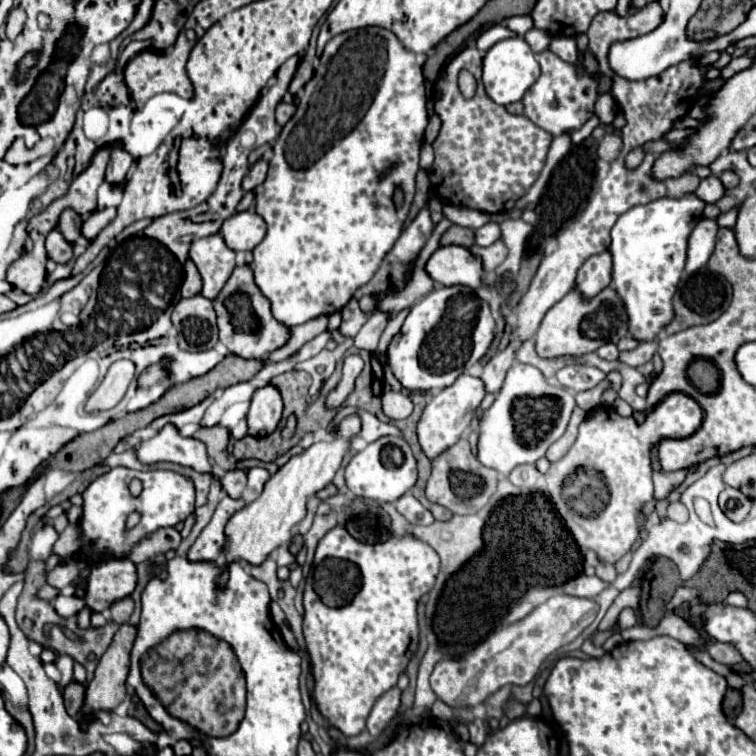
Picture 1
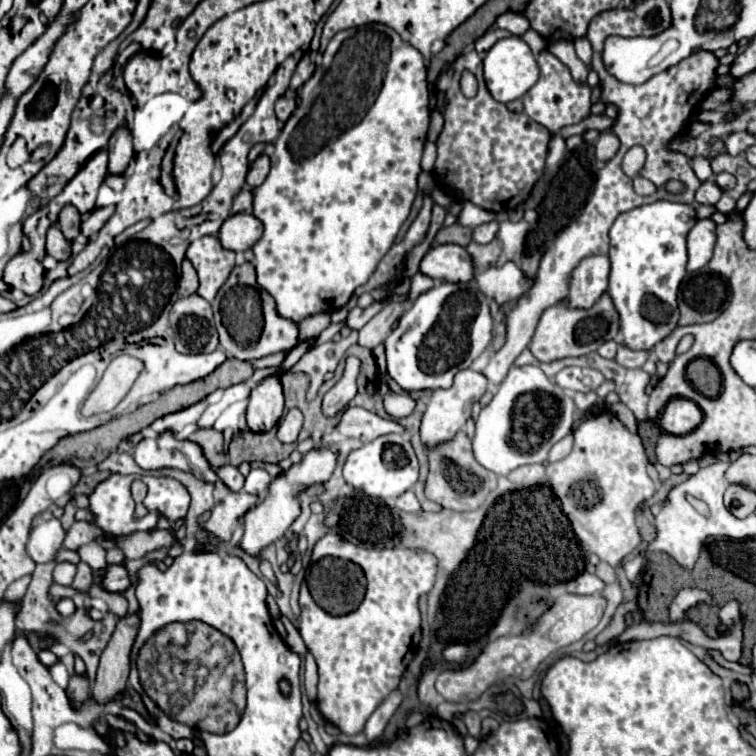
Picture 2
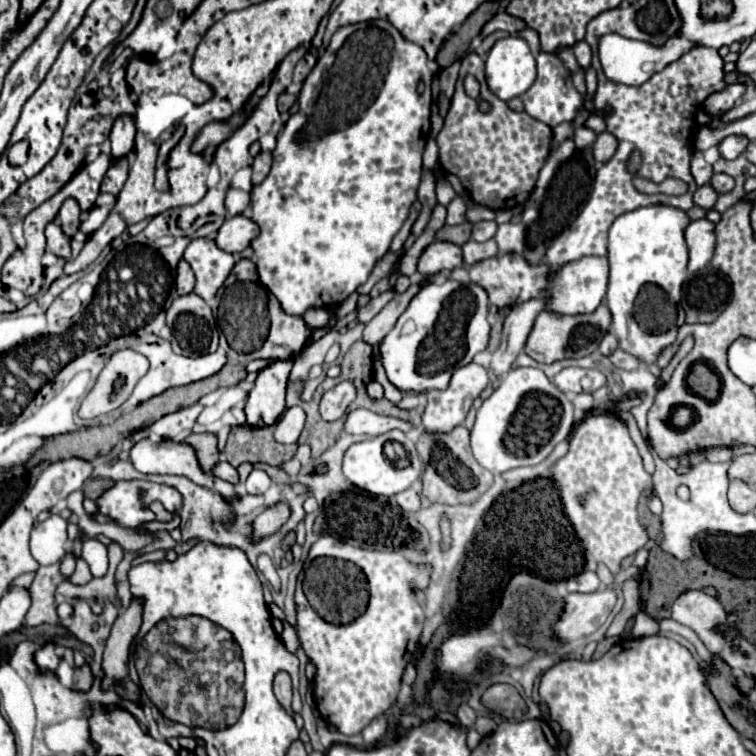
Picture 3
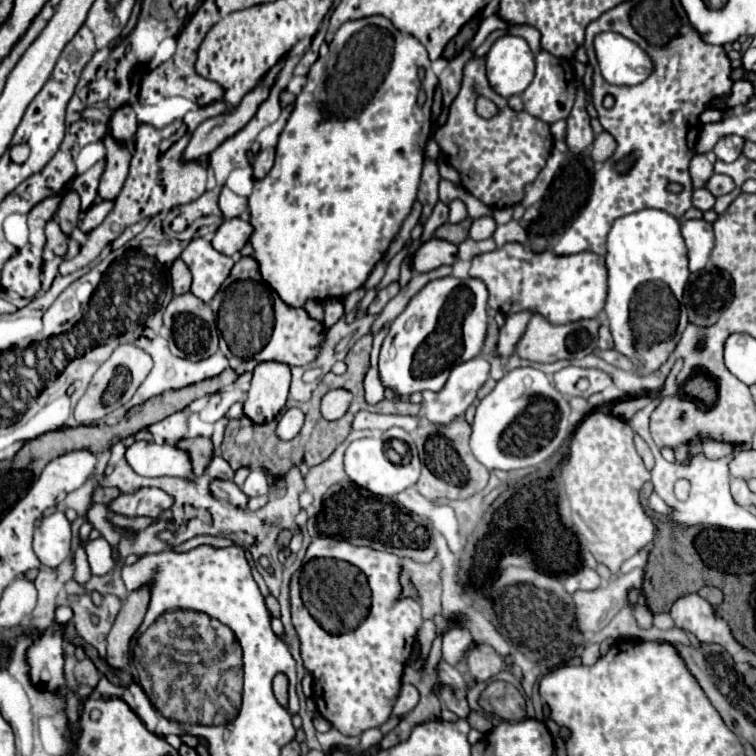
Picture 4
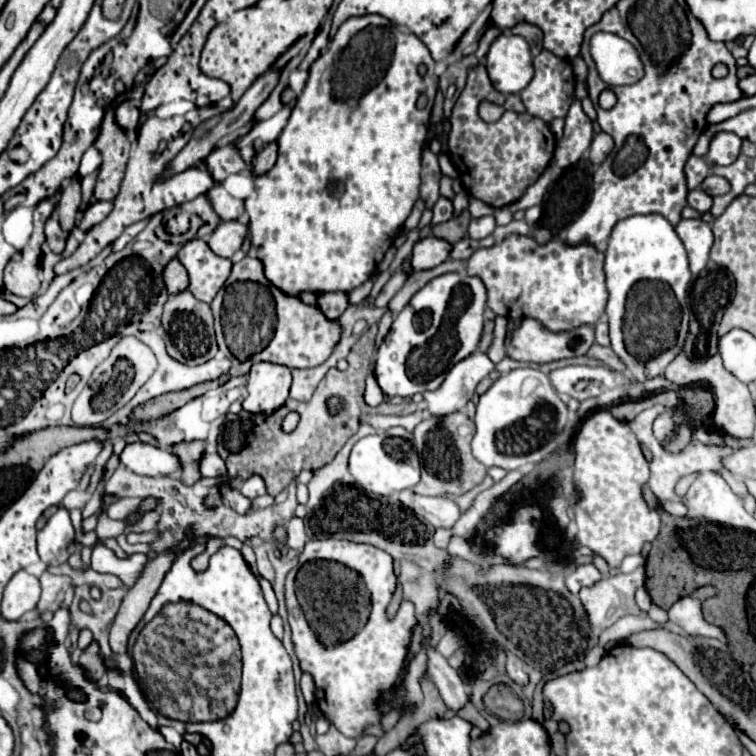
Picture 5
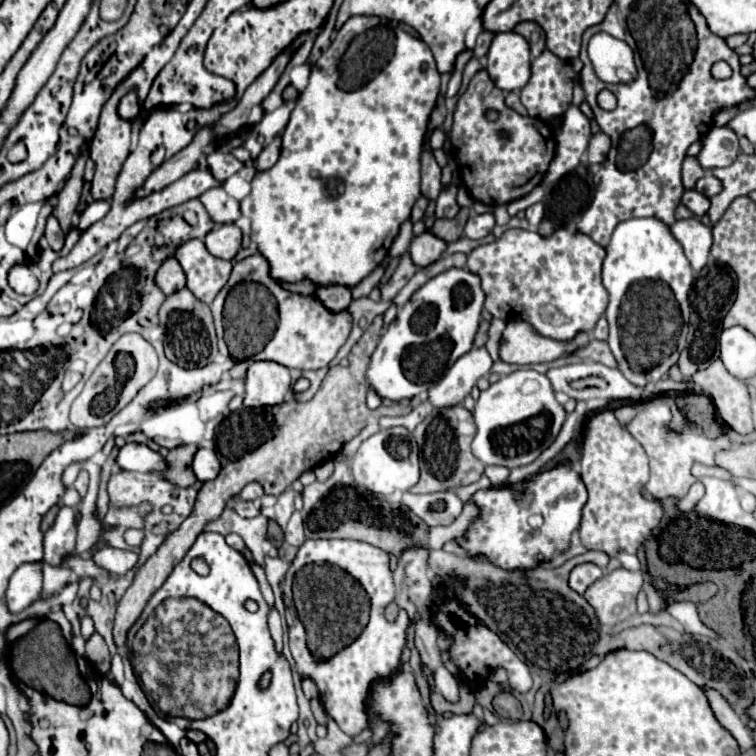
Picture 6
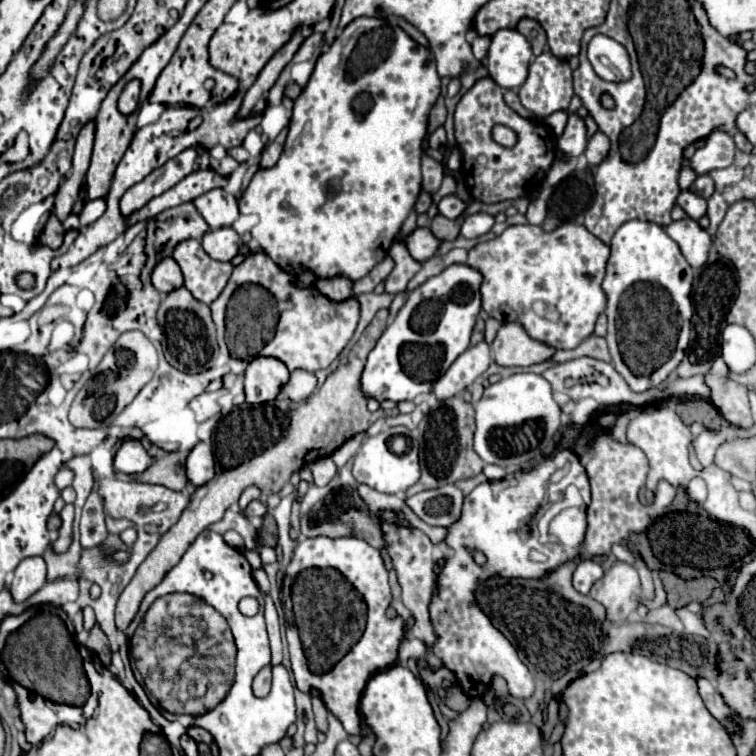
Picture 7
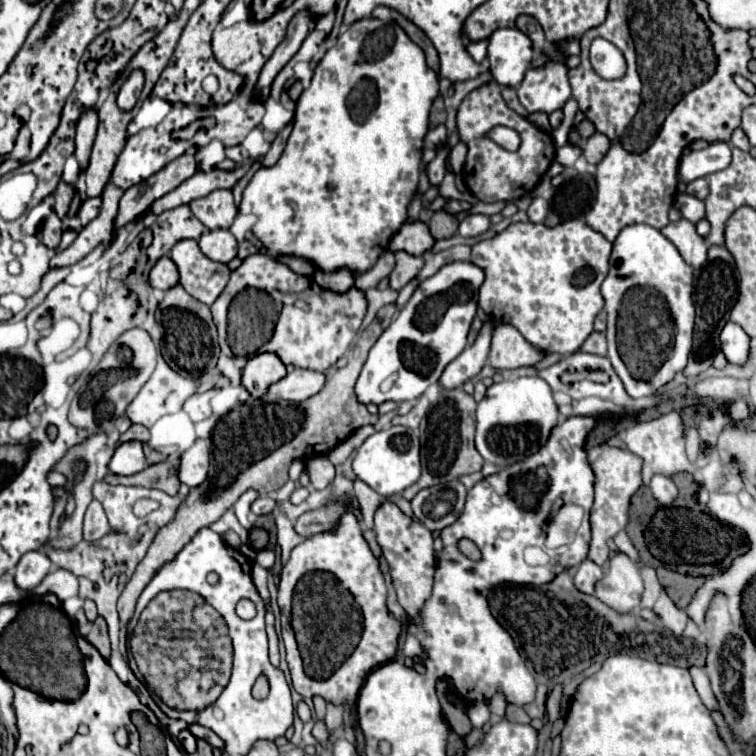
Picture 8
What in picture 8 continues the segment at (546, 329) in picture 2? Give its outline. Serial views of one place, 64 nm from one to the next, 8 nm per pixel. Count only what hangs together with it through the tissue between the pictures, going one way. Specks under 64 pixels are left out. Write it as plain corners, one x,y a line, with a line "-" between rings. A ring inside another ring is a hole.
512,324
496,326
492,334
492,348
488,362
496,370
534,366
544,358
544,352
532,346

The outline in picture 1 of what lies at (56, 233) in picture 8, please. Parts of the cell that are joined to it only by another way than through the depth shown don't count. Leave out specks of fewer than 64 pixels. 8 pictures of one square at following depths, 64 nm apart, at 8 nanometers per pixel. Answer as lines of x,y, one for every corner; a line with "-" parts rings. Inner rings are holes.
54,228
48,238
46,238
46,250
48,250
48,256
58,262
58,264
66,264
72,260
72,244
68,244
64,240
64,236
60,236
60,230

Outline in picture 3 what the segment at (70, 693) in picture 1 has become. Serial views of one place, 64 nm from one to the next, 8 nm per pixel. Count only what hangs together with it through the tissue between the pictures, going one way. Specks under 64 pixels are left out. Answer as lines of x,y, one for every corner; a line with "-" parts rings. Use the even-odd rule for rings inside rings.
84,664
82,668
76,668
74,672
74,690
78,692
88,692
90,686
92,686
92,672
88,668
88,664

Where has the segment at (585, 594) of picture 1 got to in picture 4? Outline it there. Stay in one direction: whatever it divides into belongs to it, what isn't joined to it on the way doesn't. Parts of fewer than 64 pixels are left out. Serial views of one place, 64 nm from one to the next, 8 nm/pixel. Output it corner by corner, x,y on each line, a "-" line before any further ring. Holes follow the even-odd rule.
582,568
582,570
578,570
576,574
568,576
568,580
566,580
566,590
568,590
570,594
574,594
576,590
596,590
600,584
602,584
602,580
600,580
600,576
596,574
596,570

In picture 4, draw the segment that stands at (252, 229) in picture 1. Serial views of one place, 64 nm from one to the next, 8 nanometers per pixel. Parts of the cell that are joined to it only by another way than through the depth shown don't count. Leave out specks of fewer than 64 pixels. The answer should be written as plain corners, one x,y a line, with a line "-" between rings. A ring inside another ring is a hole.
242,218
224,220
224,224
216,230
216,234
212,238
212,246
222,254
232,256
234,252
240,252
244,248
244,244
252,236
252,232
254,232
252,224

